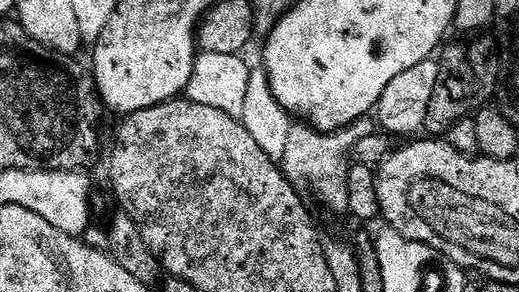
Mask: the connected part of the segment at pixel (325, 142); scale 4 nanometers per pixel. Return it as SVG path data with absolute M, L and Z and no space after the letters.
M371 116L360 117L345 129L332 133L319 133L311 125L293 124L286 142L286 155L282 162L284 176L297 187L305 185L316 192L316 197L328 209L342 215L348 213L348 171L352 148L366 135L377 132L378 125Z

